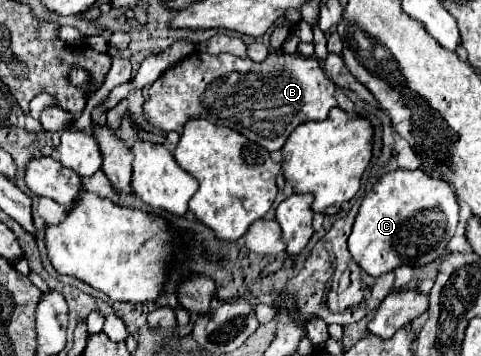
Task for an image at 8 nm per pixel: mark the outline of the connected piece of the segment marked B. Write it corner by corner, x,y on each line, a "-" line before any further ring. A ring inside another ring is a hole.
192,52
182,62
176,62
170,66
148,90
148,100
144,102
144,118
150,126
162,130
162,132
178,132
182,134
182,128
192,118
204,118
216,126
228,126
252,142
264,146
268,152
280,150
290,136
290,132
306,122
306,120
324,120
328,116
328,110
336,106
334,100
334,82
326,78
322,66
314,56
294,56
294,54
280,54
270,52
270,56
264,62
254,62
250,58
238,58
232,54
206,54
206,52

